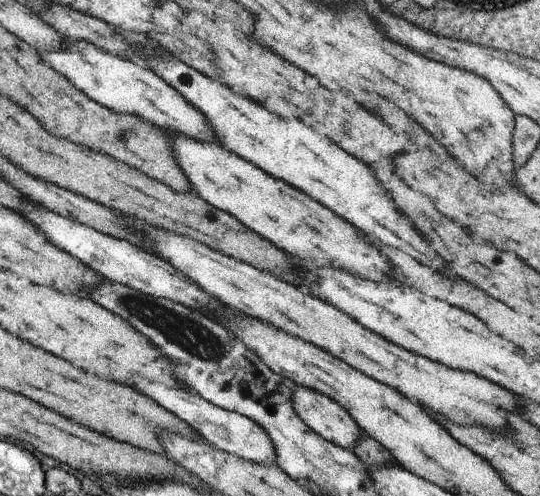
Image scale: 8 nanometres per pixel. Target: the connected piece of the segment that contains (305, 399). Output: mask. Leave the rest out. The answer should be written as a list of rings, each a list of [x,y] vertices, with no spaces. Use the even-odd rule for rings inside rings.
[[[299,386],[292,393],[294,410],[305,425],[343,449],[353,449],[365,431],[334,399]]]

